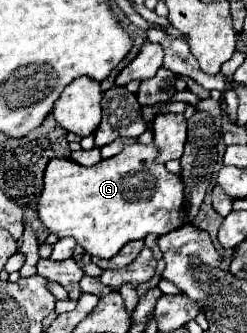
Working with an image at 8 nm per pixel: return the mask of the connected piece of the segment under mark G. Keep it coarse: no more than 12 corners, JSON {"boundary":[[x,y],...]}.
{"boundary":[[133,143],[83,167],[51,159],[53,235],[111,259],[183,225],[181,179]]}

